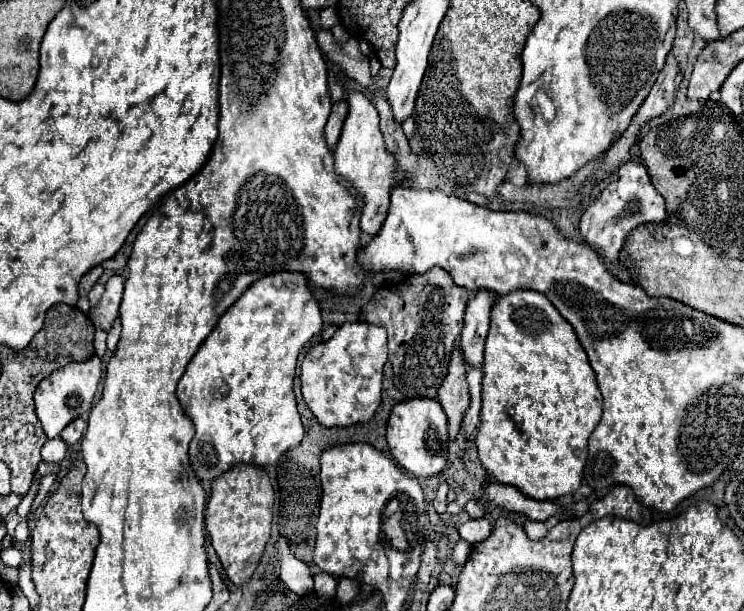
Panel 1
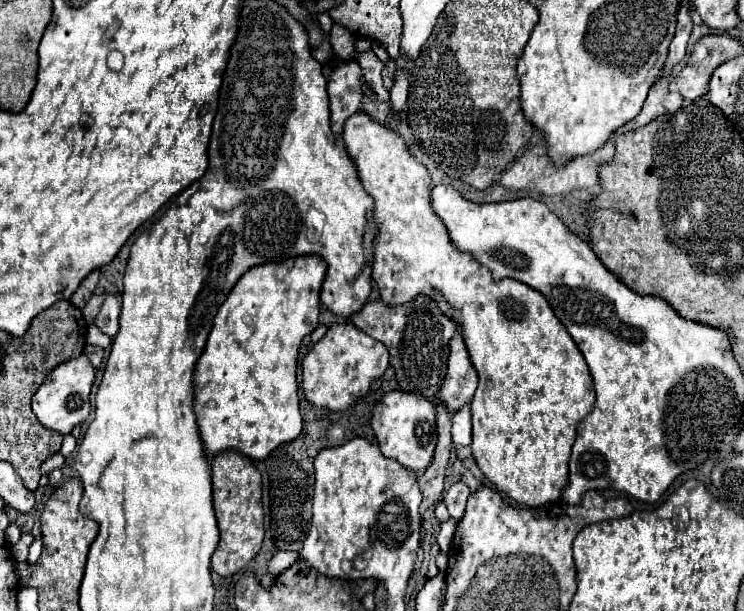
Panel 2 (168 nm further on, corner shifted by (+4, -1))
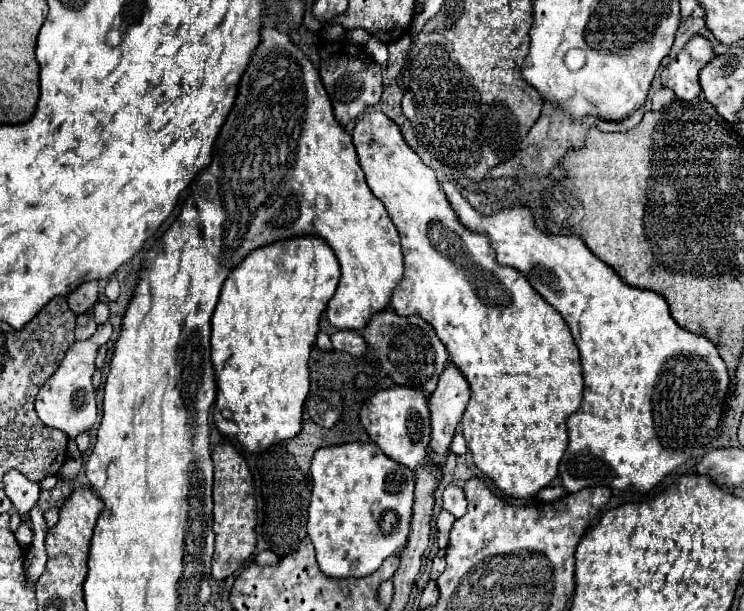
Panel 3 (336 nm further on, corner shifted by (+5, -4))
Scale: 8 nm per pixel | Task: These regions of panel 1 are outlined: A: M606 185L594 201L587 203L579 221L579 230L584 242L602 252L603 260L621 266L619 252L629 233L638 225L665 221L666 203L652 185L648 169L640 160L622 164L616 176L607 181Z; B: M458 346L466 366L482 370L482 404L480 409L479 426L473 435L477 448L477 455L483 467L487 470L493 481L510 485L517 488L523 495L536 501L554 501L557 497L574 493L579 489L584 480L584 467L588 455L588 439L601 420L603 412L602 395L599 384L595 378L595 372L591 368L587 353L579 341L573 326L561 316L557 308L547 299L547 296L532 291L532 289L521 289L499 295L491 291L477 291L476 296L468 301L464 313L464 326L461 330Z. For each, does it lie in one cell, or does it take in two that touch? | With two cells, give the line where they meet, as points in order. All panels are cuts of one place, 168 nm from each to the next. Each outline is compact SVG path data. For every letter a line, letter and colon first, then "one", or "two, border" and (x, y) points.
A: one
B: two, border (495, 294), (490, 309), (489, 325), (484, 342), (482, 369)

